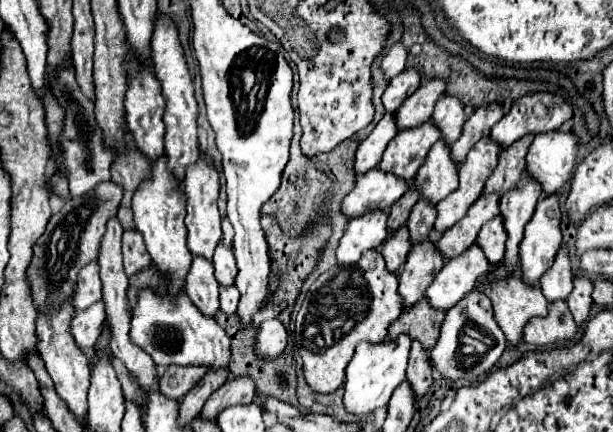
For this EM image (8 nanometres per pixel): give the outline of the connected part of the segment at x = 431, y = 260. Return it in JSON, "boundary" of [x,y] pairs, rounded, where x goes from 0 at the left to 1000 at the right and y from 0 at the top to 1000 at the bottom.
{"boundary":[[[703,556],[670,574],[657,625],[651,630],[651,681],[657,690],[657,713],[677,708],[693,685],[693,671],[710,648],[723,611],[719,588],[713,588]]]}

